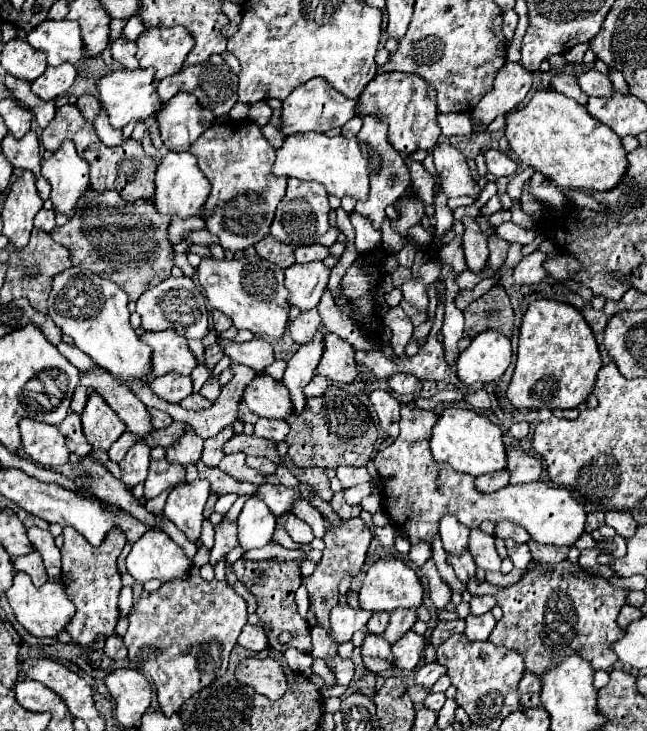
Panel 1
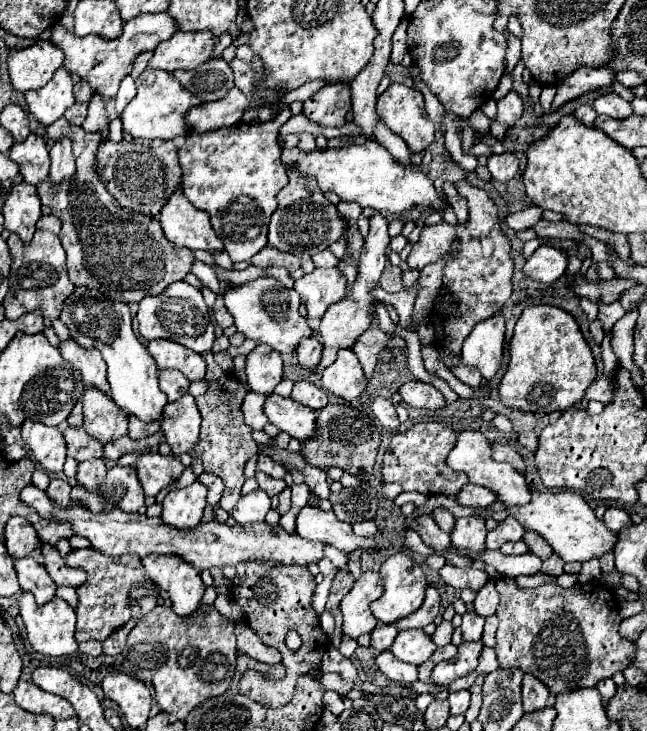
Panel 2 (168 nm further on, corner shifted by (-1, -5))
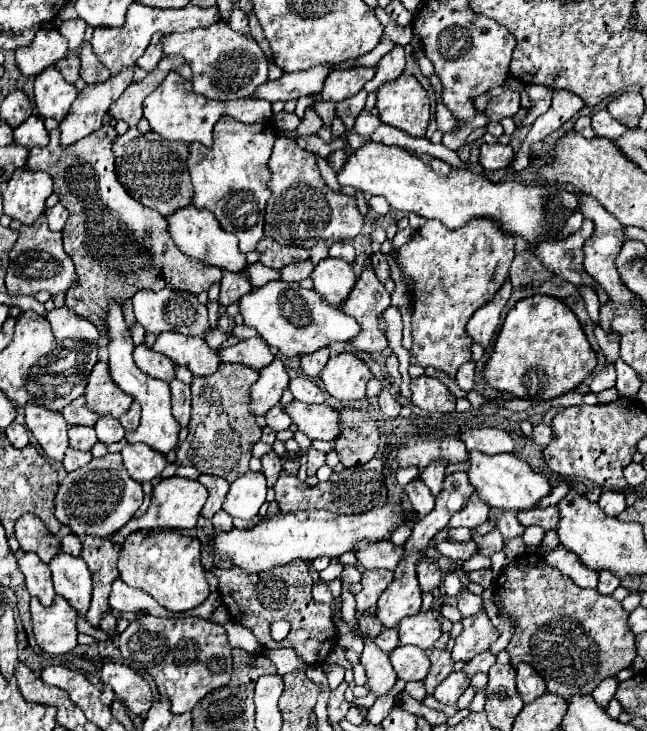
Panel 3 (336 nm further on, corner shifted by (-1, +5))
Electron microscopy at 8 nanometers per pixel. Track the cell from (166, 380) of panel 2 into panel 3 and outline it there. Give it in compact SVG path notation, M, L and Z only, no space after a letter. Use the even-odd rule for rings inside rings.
M146 344L134 346L134 362L142 372L146 372L154 378L160 378L160 380L166 380L166 382L170 382L174 378L174 366L176 364L168 356L154 352Z

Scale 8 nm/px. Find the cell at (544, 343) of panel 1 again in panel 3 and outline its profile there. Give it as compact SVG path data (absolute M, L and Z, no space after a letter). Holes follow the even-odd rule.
M528 296L518 300L506 314L484 366L484 380L500 390L524 400L552 400L576 388L596 368L596 354L582 332L582 326L558 298Z

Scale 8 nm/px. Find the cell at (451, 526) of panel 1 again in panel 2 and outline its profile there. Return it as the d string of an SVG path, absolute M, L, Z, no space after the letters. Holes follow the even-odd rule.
M436 508L436 510L434 510L434 520L436 520L436 524L438 524L444 532L452 534L452 528L454 528L456 518L454 518L446 508Z

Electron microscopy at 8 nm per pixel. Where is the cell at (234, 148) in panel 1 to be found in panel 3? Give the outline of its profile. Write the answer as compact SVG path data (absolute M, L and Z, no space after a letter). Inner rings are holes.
M222 116L218 124L214 126L214 146L206 148L202 144L190 144L190 158L188 158L188 168L194 184L194 200L192 204L202 210L210 210L220 226L226 232L234 232L238 242L240 242L240 252L252 252L258 244L258 240L264 236L264 206L266 200L270 198L270 188L268 188L268 160L272 154L272 144L276 140L276 130L270 122L260 122L260 124L242 124L230 116Z

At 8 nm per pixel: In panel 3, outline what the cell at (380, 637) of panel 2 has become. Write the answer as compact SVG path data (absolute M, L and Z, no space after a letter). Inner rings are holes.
M386 628L386 630L382 630L382 634L374 642L378 644L380 650L392 652L398 646L398 628Z

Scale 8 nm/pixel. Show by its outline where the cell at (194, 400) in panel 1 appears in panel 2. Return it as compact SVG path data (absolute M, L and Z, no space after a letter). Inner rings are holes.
M204 352L202 358L206 360L207 370L205 378L210 383L210 390L196 398L198 410L202 414L202 430L200 430L200 442L192 450L192 456L198 456L202 452L204 472L216 474L224 480L226 486L226 512L232 512L240 499L240 488L244 484L244 464L256 454L256 442L252 440L252 430L244 424L240 404L250 390L248 384L238 382L235 377L227 374L214 362L212 352Z

